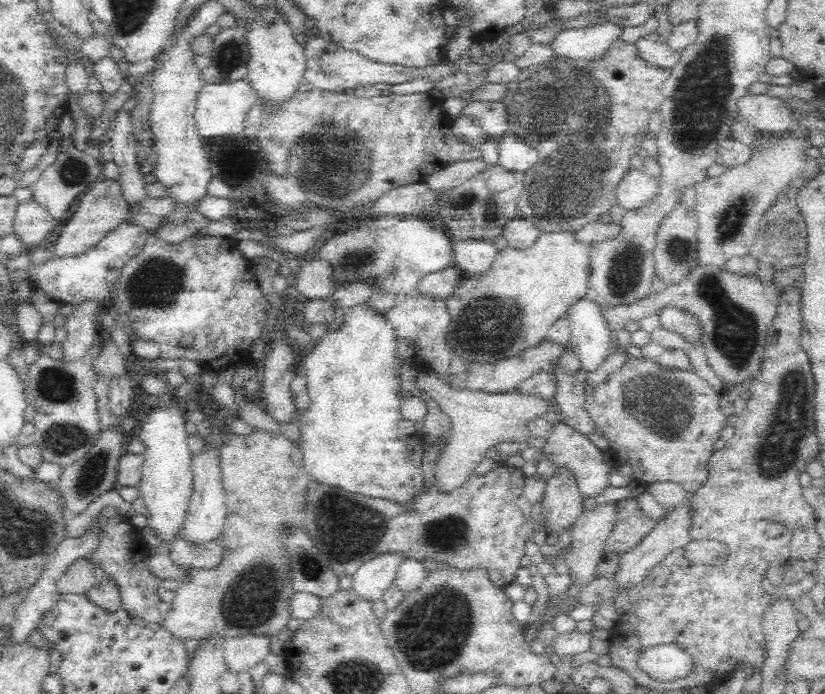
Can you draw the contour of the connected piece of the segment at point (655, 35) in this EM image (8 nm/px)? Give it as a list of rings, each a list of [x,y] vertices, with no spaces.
[[[652,32],[644,38],[640,38],[636,44],[638,55],[650,65],[662,67],[663,69],[671,69],[678,64],[681,54],[671,50],[667,44],[667,36],[658,32]]]

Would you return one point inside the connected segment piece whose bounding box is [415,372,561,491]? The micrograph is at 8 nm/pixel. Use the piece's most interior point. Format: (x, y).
(479, 420)

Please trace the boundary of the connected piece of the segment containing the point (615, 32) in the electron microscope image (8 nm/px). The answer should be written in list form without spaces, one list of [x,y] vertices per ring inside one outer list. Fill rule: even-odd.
[[[610,21],[596,26],[562,30],[552,40],[553,55],[566,59],[598,61],[621,34],[622,28]]]

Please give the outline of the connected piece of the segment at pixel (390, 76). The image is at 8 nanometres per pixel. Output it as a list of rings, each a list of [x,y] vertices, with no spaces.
[[[312,34],[306,36],[303,48],[307,65],[302,84],[310,84],[320,90],[333,92],[349,92],[357,87],[374,84],[392,86],[402,84],[402,82],[410,82],[414,78],[422,78],[422,75],[428,75],[435,82],[440,82],[453,69],[452,62],[442,66],[424,66],[421,69],[406,69],[403,66],[379,64],[363,58],[359,53],[342,49],[331,41],[320,36],[312,36]]]

